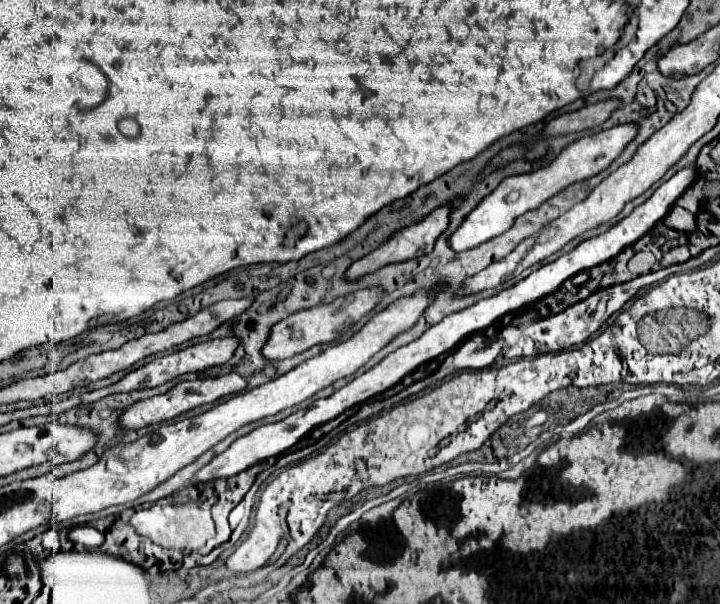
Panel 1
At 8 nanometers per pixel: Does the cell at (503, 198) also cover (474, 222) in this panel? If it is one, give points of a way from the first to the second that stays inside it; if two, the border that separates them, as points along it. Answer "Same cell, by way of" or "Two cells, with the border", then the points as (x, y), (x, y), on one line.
Same cell, by way of (492, 211)

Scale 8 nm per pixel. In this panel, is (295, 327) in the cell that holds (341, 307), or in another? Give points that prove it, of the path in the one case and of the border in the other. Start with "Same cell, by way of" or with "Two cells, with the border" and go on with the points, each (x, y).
Same cell, by way of (322, 322)

